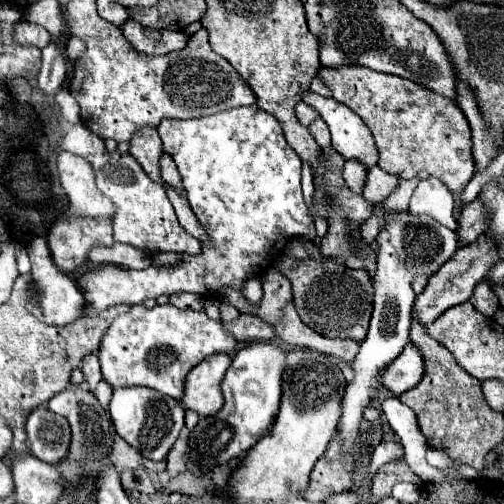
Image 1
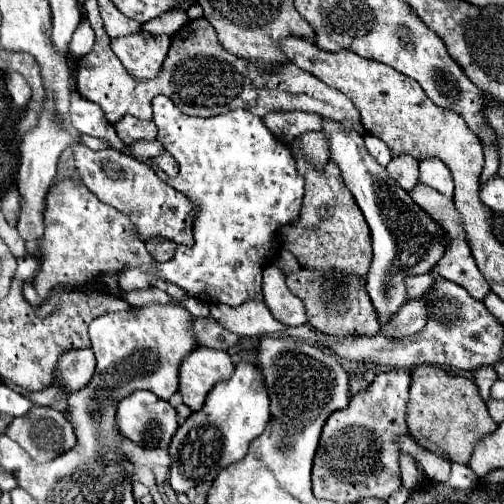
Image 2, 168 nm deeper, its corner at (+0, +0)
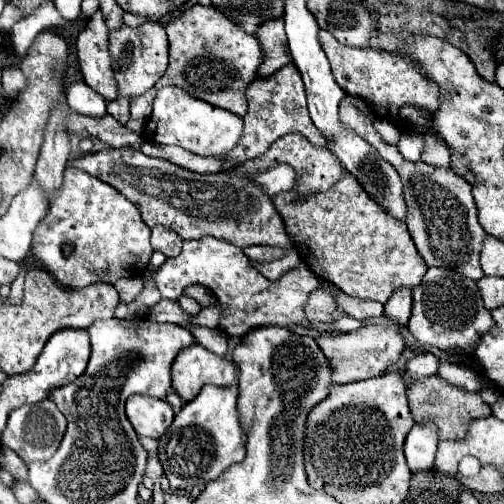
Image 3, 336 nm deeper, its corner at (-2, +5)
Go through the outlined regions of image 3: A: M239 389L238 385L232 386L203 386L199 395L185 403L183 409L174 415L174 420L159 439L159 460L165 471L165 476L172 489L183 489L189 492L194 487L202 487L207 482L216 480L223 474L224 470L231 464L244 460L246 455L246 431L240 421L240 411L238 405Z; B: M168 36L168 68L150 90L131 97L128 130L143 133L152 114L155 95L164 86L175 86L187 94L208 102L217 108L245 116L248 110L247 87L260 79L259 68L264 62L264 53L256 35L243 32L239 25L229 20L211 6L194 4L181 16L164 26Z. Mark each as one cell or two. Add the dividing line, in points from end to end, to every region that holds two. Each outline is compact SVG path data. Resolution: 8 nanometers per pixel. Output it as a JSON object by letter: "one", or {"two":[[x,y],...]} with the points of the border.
{"A":"one","B":"one"}

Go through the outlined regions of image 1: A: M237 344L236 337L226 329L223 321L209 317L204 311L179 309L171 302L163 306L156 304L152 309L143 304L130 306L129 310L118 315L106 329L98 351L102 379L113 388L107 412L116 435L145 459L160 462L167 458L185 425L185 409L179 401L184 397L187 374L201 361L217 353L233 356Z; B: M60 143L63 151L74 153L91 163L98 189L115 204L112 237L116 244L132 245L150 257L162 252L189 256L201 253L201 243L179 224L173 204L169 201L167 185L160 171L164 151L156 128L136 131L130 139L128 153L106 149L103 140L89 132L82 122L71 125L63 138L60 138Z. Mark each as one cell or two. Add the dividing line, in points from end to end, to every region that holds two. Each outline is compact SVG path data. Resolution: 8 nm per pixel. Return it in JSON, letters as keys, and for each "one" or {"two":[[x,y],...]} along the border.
{"A":{"two":[[113,388],[127,385],[148,386],[168,394],[178,401]]},"B":{"two":[[128,153],[155,182],[165,188]]}}

